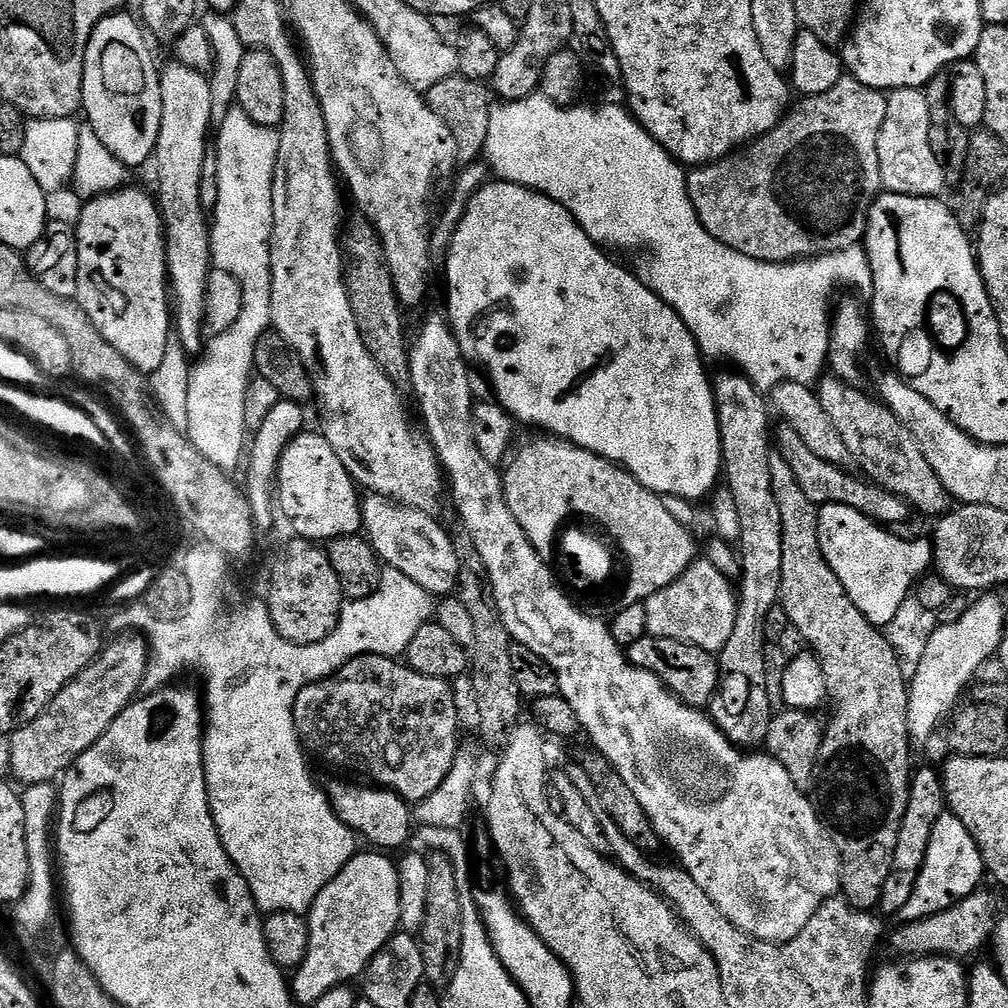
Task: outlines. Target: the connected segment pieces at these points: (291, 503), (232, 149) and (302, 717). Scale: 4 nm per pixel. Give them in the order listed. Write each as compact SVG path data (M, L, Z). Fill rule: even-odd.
M311 430L295 436L280 455L280 464L276 467L276 482L274 485L274 504L282 515L288 519L288 524L293 528L295 535L301 540L313 542L327 542L336 536L350 536L359 533L362 528L362 504L356 500L358 485L352 475L342 466L338 454L326 442L323 434Z
M232 106L232 109L225 114L220 128L220 137L217 140L215 137L214 140L214 150L216 146L216 209L213 212L211 209L210 212L212 268L226 270L226 274L230 274L242 286L242 314L238 314L238 322L234 322L234 326L230 326L226 334L211 337L199 357L201 360L191 365L189 392L186 394L182 416L184 420L188 419L186 435L189 442L214 466L233 470L232 468L238 467L239 464L241 467L242 457L246 452L244 403L248 400L248 379L253 379L254 376L258 338L269 331L272 323L272 311L270 310L272 271L268 263L272 243L272 179L276 169L280 134L274 128L260 130L238 106Z
M359 656L324 680L308 684L294 702L292 717L300 746L309 757L317 756L322 763L344 772L357 772L368 779L365 781L396 793L412 806L442 786L458 751L456 732L460 720L456 716L453 685L448 680L413 672L387 656Z

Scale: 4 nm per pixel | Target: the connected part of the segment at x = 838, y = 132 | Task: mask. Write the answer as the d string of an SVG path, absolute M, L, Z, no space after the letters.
M842 78L826 94L817 96L806 96L799 101L801 104L796 109L789 111L781 119L779 124L774 125L768 133L759 137L755 142L741 147L739 150L727 155L722 160L715 161L703 166L696 166L687 173L686 185L688 197L700 225L709 232L718 242L725 244L732 251L737 251L746 258L761 260L770 264L787 264L797 260L810 260L814 256L825 256L831 252L842 252L846 248L853 247L857 243L858 236L848 229L848 219L852 216L852 207L856 204L856 195L860 192L860 152L856 149L856 144L864 144L875 141L880 126L886 116L886 106L888 97L879 88L871 88L862 82L851 78Z

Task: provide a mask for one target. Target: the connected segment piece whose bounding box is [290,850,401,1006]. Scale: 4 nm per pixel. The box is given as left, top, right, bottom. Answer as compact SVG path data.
M376 850L357 851L346 866L336 877L324 887L318 894L318 898L307 913L308 921L308 949L304 954L304 961L299 968L295 969L293 978L290 980L290 992L295 1003L308 1004L314 1006L326 993L335 988L347 985L348 980L363 977L364 969L386 946L386 942L391 936L395 936L400 924L400 876L396 873L396 868L387 860L387 855Z

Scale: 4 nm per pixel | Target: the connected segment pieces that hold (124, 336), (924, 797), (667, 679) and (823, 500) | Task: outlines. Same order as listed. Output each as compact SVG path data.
M124 188L121 192L113 190L103 196L89 199L85 203L79 222L74 225L74 232L76 232L74 247L76 261L78 262L78 278L76 279L74 299L80 305L80 309L88 315L90 322L98 330L98 334L122 356L126 363L131 364L141 374L152 373L161 365L164 347L170 333L170 288L168 282L168 256L164 253L164 229L157 201L151 195L149 196L144 192L139 192L136 188Z
M922 768L913 773L909 781L908 800L906 810L903 812L902 822L899 824L899 836L892 853L892 873L889 873L881 883L879 911L885 916L899 915L910 898L913 875L919 872L926 854L926 846L929 845L930 834L933 832L933 824L946 810L944 798L944 786L941 775L930 768Z
M645 635L626 649L627 663L654 674L664 687L689 708L704 710L711 705L712 696L720 682L720 669L715 655L698 646L678 642L670 638Z
M784 430L777 440L775 437L774 444L775 447L776 444L780 447L779 459L787 464L792 472L792 479L796 481L802 494L812 505L841 504L850 506L881 526L896 526L892 524L902 523L907 518L908 512L910 513L910 505L901 496L895 496L892 492L887 492L886 489L878 487L877 484L871 483L859 475L851 476L850 473L844 472L848 470L841 465L826 462L822 458L818 458L818 454L810 454L810 450L806 450L806 444L802 442L802 438L798 438L798 434Z

